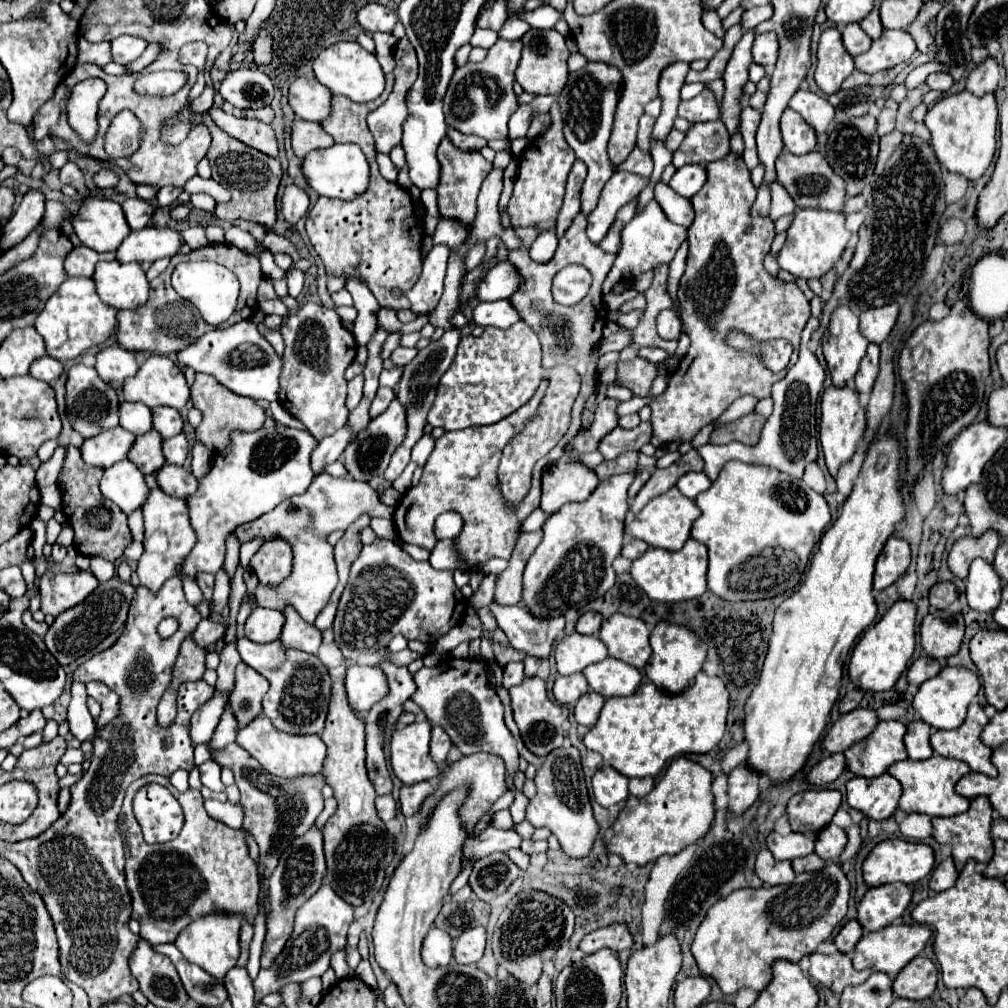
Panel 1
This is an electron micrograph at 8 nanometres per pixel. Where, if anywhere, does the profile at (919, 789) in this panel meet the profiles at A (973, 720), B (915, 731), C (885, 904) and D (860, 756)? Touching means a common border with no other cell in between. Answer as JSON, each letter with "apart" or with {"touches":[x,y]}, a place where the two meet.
{"A":{"touches":[954,758]},"B":{"touches":[922,759]},"C":"apart","D":{"touches":[895,762]}}

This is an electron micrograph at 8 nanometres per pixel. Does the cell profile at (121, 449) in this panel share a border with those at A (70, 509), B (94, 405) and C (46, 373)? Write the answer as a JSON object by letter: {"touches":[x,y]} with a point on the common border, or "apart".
{"A":{"touches":[87,462]},"B":{"touches":[102,432]},"C":"apart"}

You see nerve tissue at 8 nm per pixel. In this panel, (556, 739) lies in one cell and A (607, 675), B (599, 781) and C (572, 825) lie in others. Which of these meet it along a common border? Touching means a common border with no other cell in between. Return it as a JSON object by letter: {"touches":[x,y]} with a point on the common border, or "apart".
{"A":"apart","B":"apart","C":{"touches":[555,748]}}

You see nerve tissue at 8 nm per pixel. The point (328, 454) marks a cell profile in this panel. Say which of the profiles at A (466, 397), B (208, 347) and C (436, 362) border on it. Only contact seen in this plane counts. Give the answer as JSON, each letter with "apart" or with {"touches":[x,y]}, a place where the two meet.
{"A":"apart","B":"apart","C":"apart"}

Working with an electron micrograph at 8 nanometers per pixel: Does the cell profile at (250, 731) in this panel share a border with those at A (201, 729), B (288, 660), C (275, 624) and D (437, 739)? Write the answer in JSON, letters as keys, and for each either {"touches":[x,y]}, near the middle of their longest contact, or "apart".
{"A":"apart","B":{"touches":[285,732]},"C":"apart","D":"apart"}

